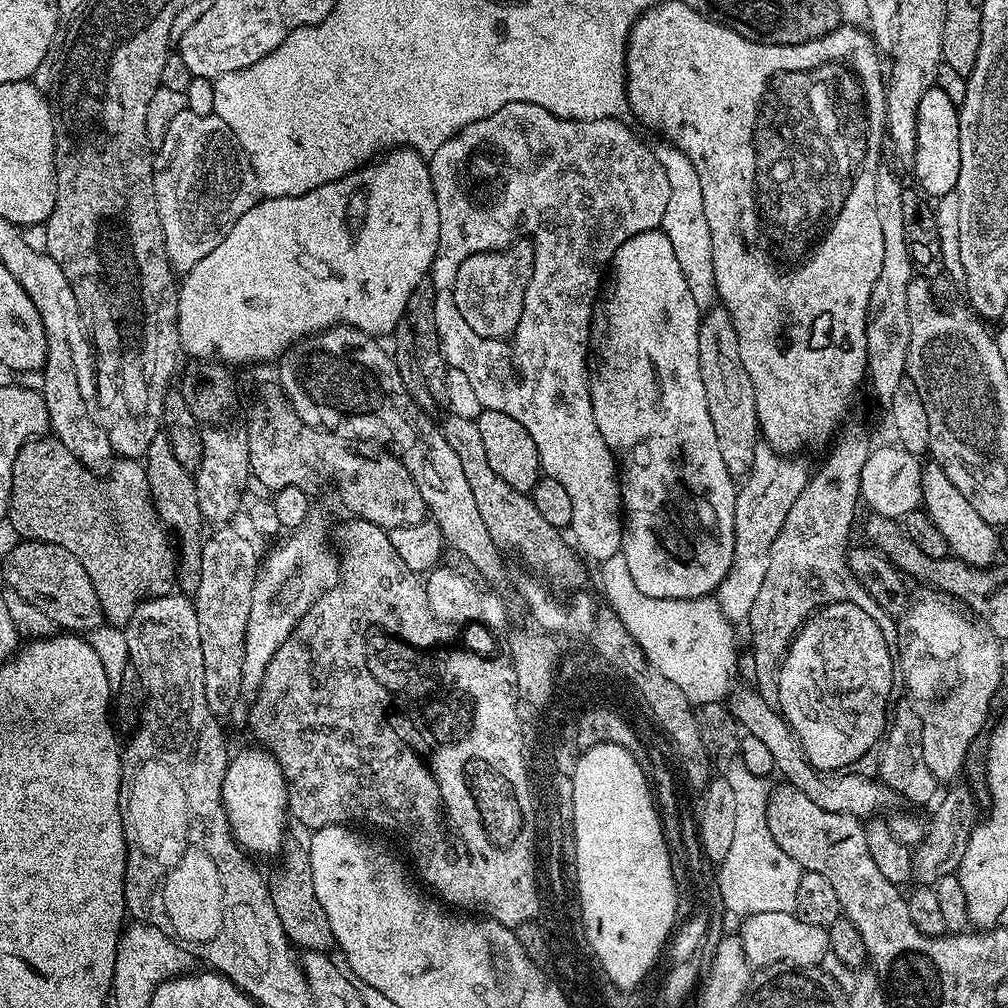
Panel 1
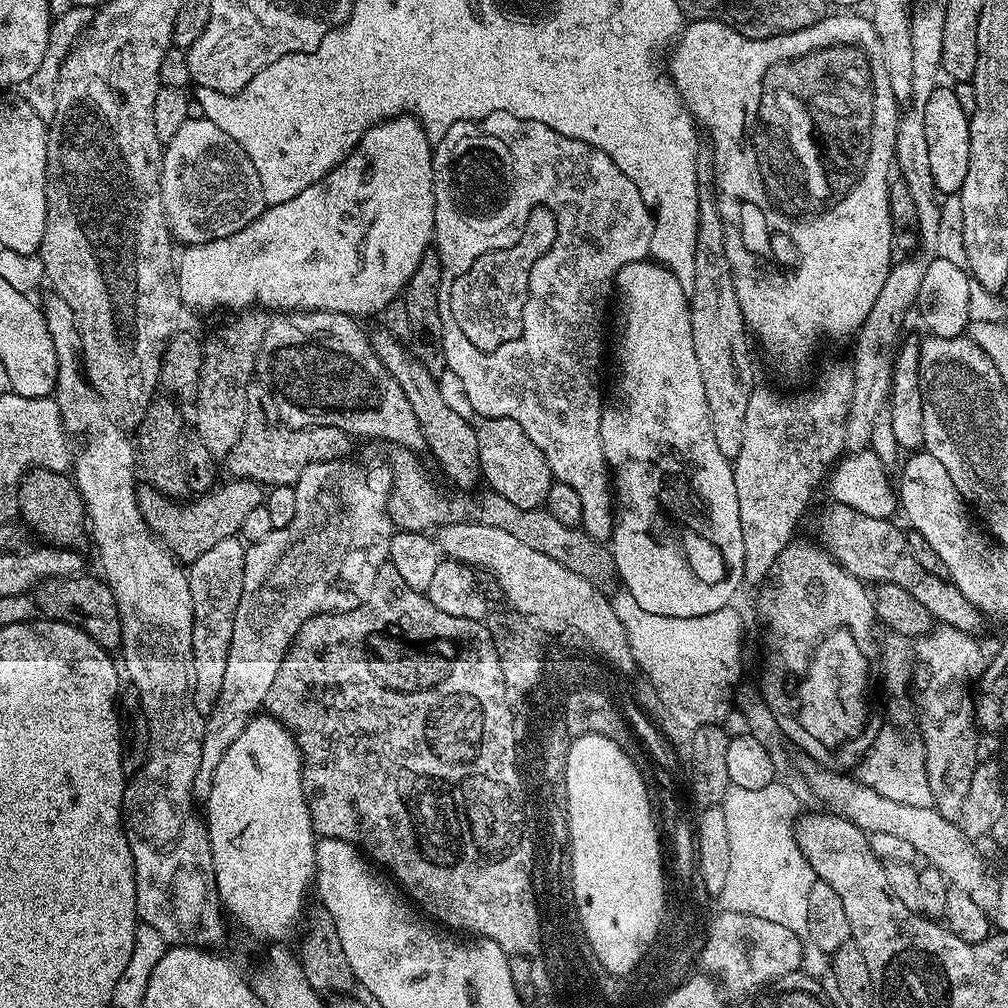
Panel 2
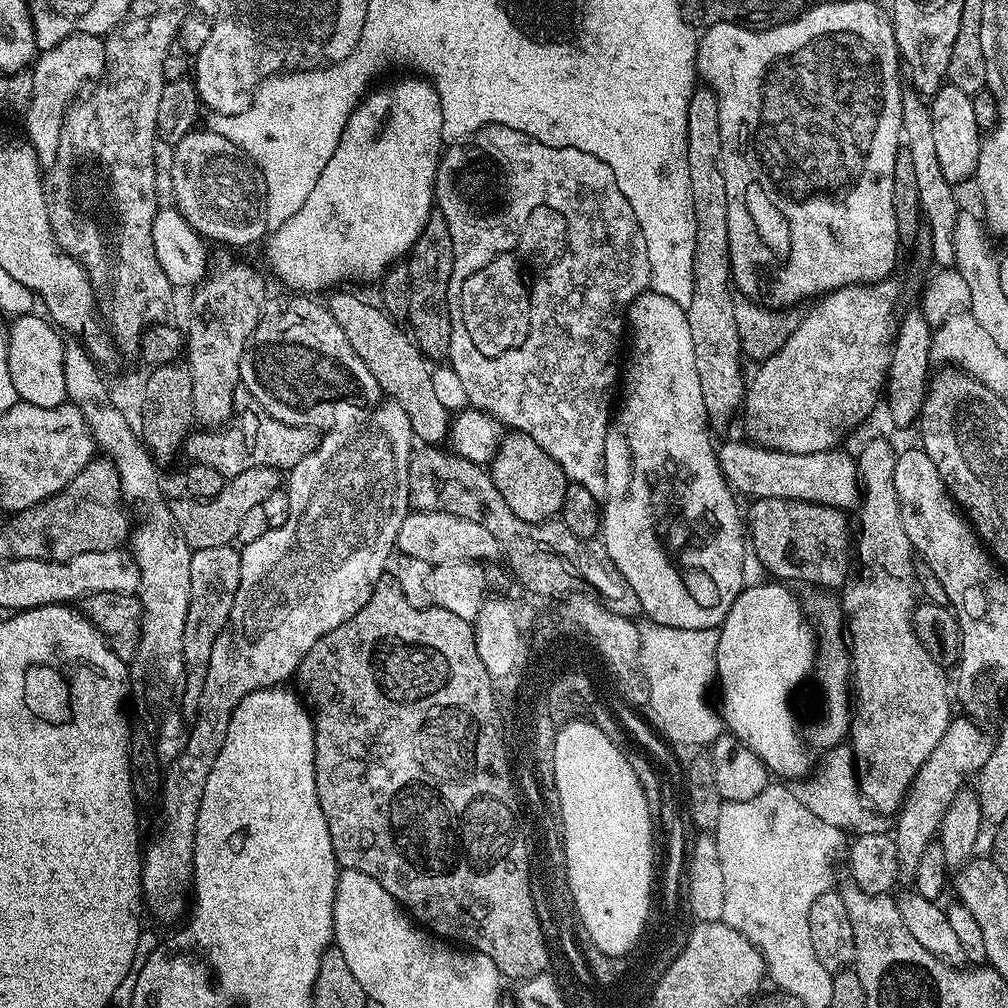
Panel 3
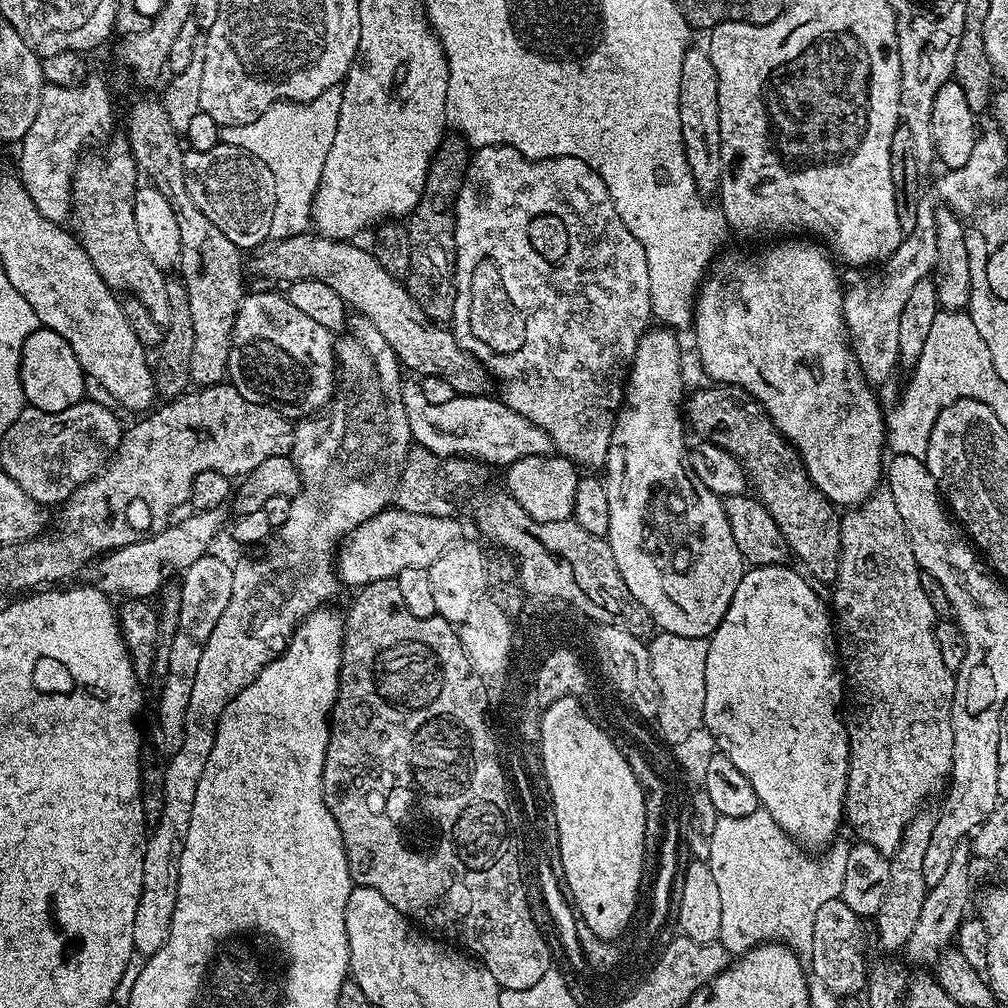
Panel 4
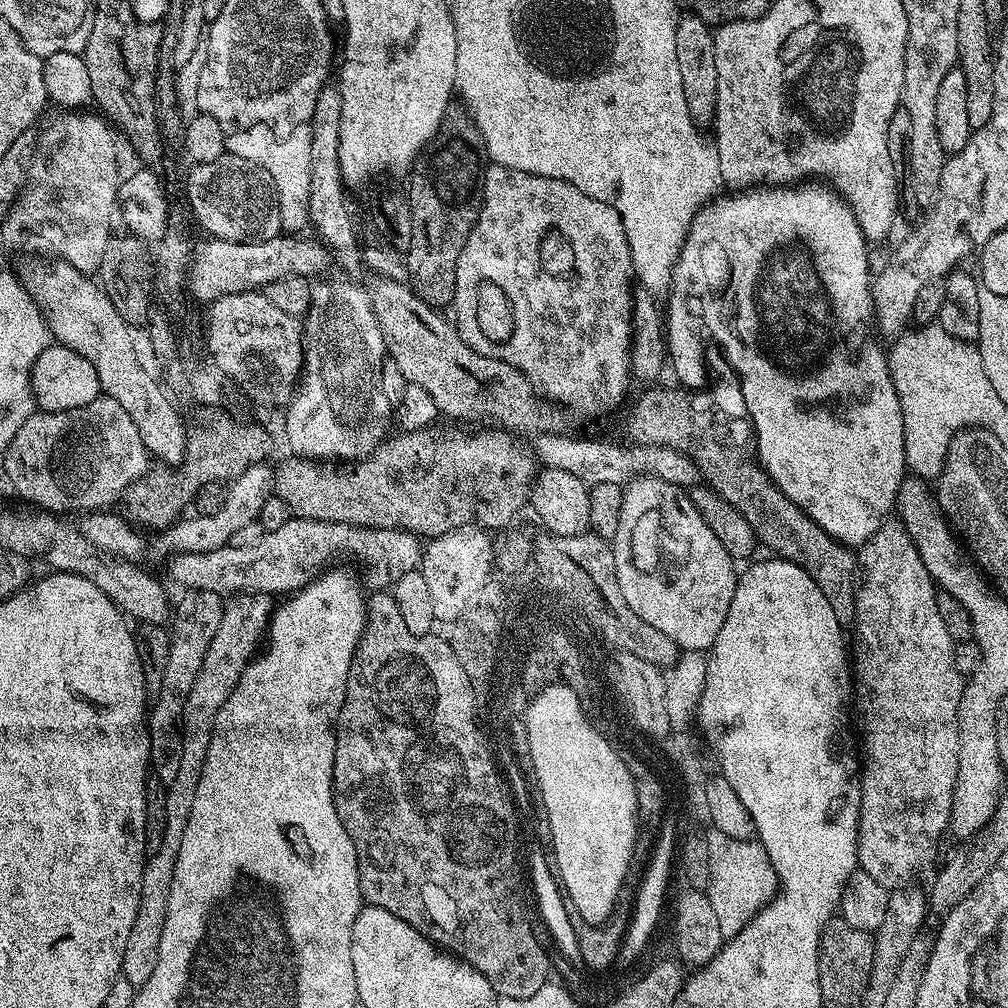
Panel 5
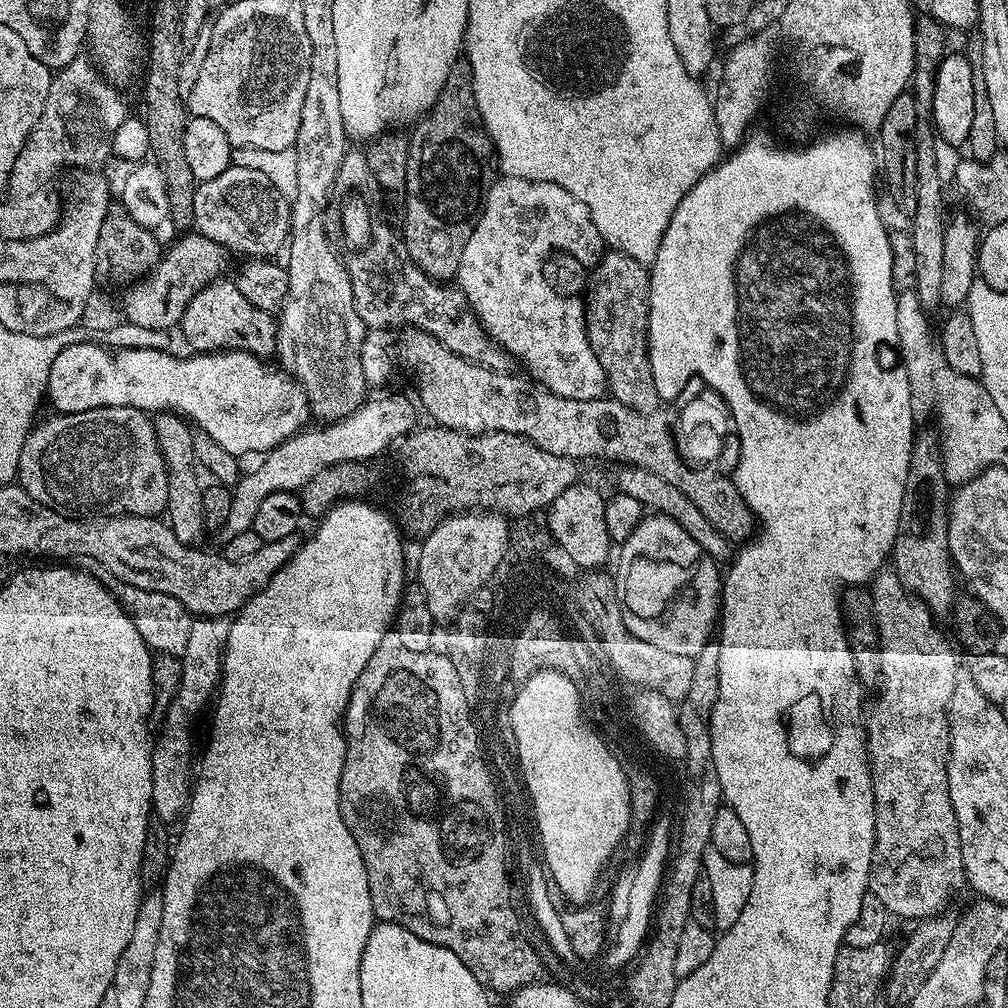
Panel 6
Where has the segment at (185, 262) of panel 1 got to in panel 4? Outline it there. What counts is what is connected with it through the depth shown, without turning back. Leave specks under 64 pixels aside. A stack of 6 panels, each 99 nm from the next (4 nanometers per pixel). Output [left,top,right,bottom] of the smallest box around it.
[184,142,276,250]

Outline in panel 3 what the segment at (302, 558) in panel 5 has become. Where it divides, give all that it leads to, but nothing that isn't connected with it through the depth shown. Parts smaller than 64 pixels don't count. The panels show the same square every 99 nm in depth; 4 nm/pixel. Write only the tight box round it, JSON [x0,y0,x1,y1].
[396,511,502,564]

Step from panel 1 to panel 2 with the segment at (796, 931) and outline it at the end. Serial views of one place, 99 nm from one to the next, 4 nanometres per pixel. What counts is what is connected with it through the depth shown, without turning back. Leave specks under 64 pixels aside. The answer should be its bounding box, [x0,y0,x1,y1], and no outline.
[702,910,805,998]

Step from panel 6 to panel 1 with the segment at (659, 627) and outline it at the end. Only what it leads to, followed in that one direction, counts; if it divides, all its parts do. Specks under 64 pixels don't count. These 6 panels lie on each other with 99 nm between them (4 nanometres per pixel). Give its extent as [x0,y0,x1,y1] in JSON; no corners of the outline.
[590,230,737,600]

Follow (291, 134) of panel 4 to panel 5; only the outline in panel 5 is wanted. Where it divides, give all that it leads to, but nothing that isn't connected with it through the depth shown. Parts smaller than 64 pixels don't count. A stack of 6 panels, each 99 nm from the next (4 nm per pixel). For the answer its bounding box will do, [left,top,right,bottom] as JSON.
[224,126,310,234]

